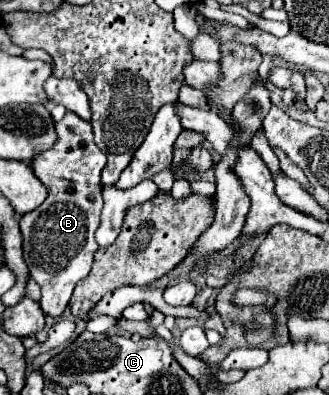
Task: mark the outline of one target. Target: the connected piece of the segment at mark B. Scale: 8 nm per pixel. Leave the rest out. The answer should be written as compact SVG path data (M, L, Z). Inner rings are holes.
M67 112L67 116L55 124L59 140L47 152L33 158L31 166L35 176L47 186L49 196L33 212L25 214L19 222L23 234L23 258L31 278L41 286L41 308L45 316L59 320L65 312L75 284L85 278L97 252L95 230L99 226L99 214L103 208L101 198L101 170L105 156L93 142L91 124Z

